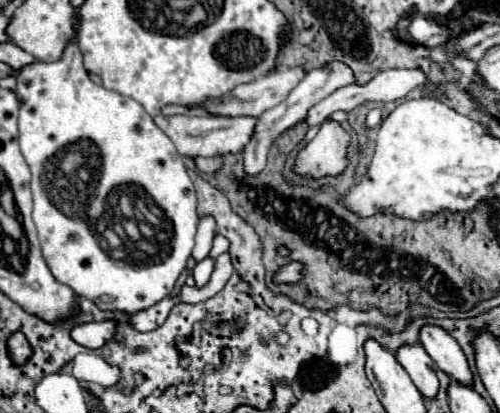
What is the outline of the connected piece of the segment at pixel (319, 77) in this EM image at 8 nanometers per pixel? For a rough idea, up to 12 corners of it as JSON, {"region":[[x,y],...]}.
{"region":[[331,61],[303,77],[261,115],[243,151],[247,175],[263,171],[269,147],[311,105],[355,81]]}

